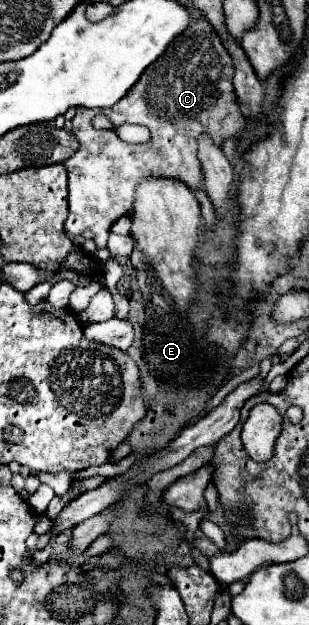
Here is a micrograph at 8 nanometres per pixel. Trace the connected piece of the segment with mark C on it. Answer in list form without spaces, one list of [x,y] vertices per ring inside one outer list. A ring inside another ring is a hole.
[[[194,19],[172,45],[142,73],[136,85],[102,113],[114,123],[136,123],[150,129],[152,139],[144,145],[124,143],[116,131],[98,131],[90,127],[92,117],[100,109],[76,109],[72,119],[72,133],[80,149],[64,161],[68,171],[70,215],[66,231],[80,235],[90,229],[98,249],[106,249],[112,223],[128,215],[134,203],[134,191],[142,177],[170,177],[192,189],[204,187],[204,177],[196,157],[196,137],[208,133],[216,145],[228,137],[240,137],[244,131],[244,117],[236,103],[232,85],[234,67],[232,57],[224,49],[216,29],[206,19]]]

